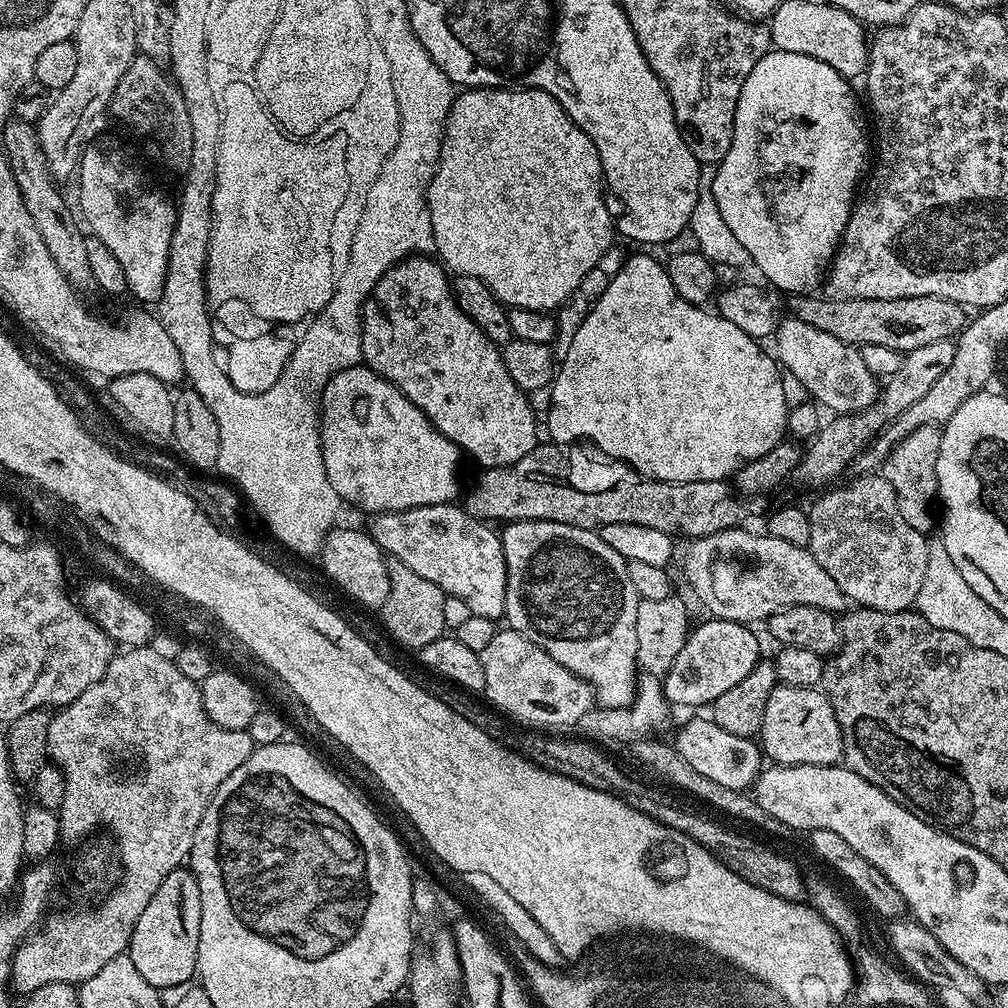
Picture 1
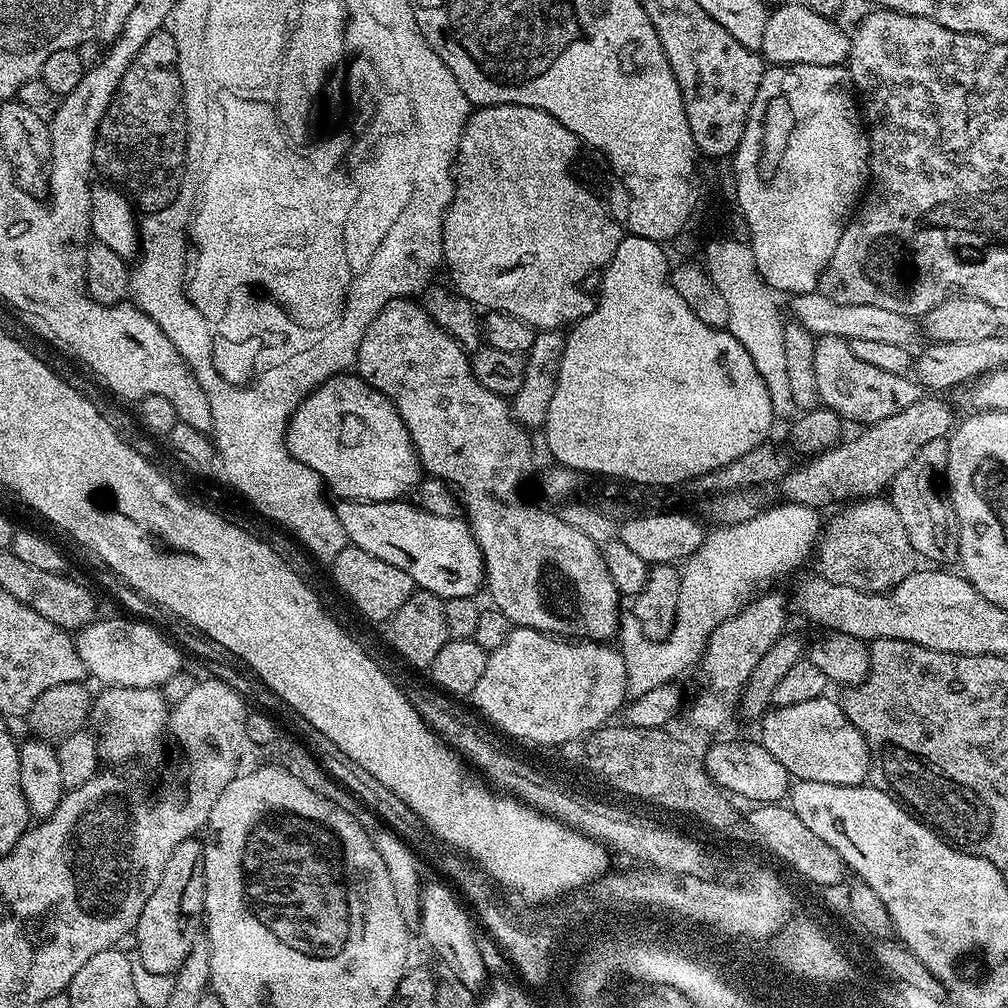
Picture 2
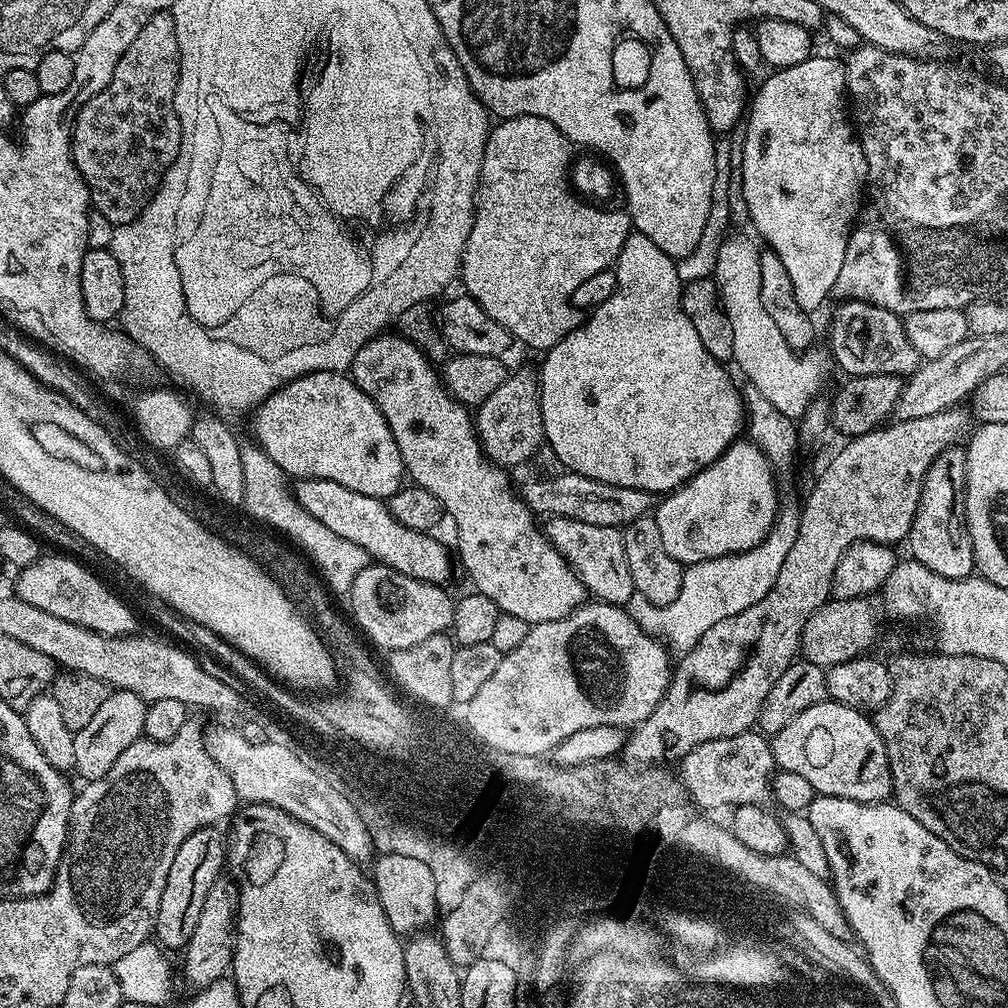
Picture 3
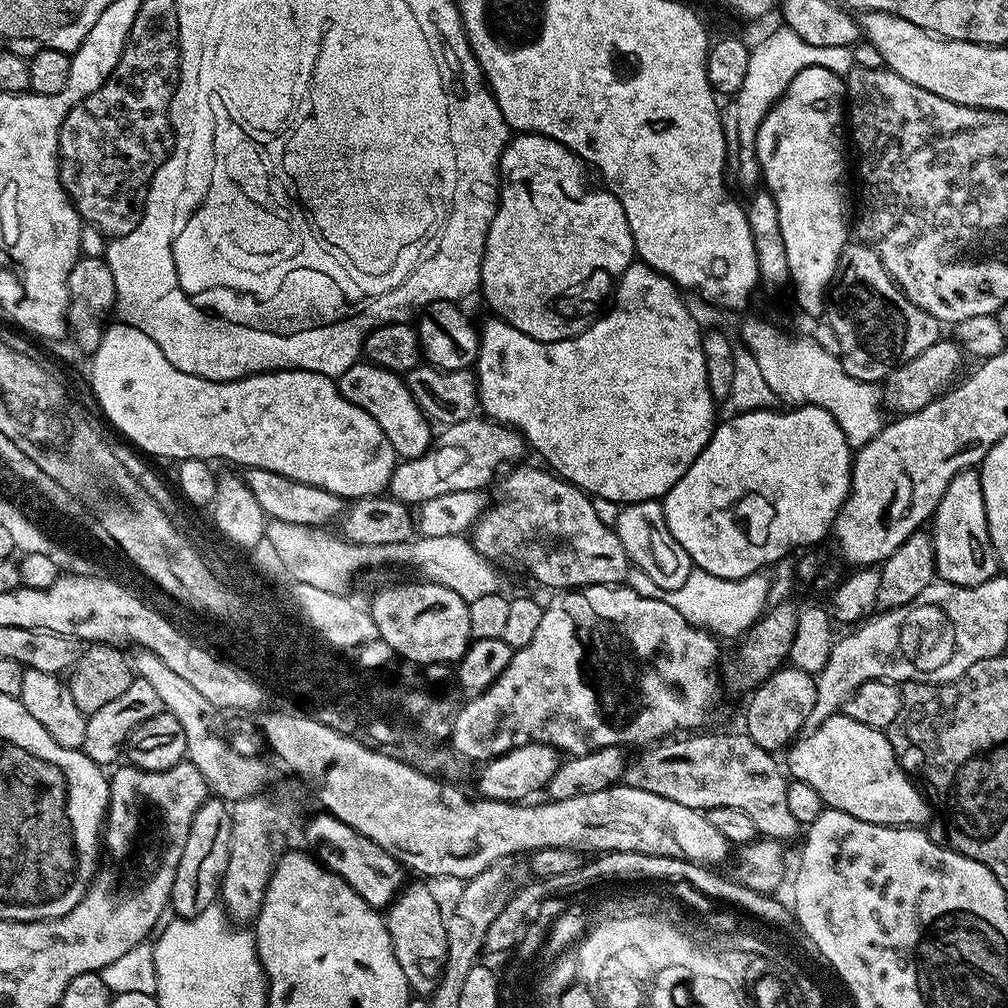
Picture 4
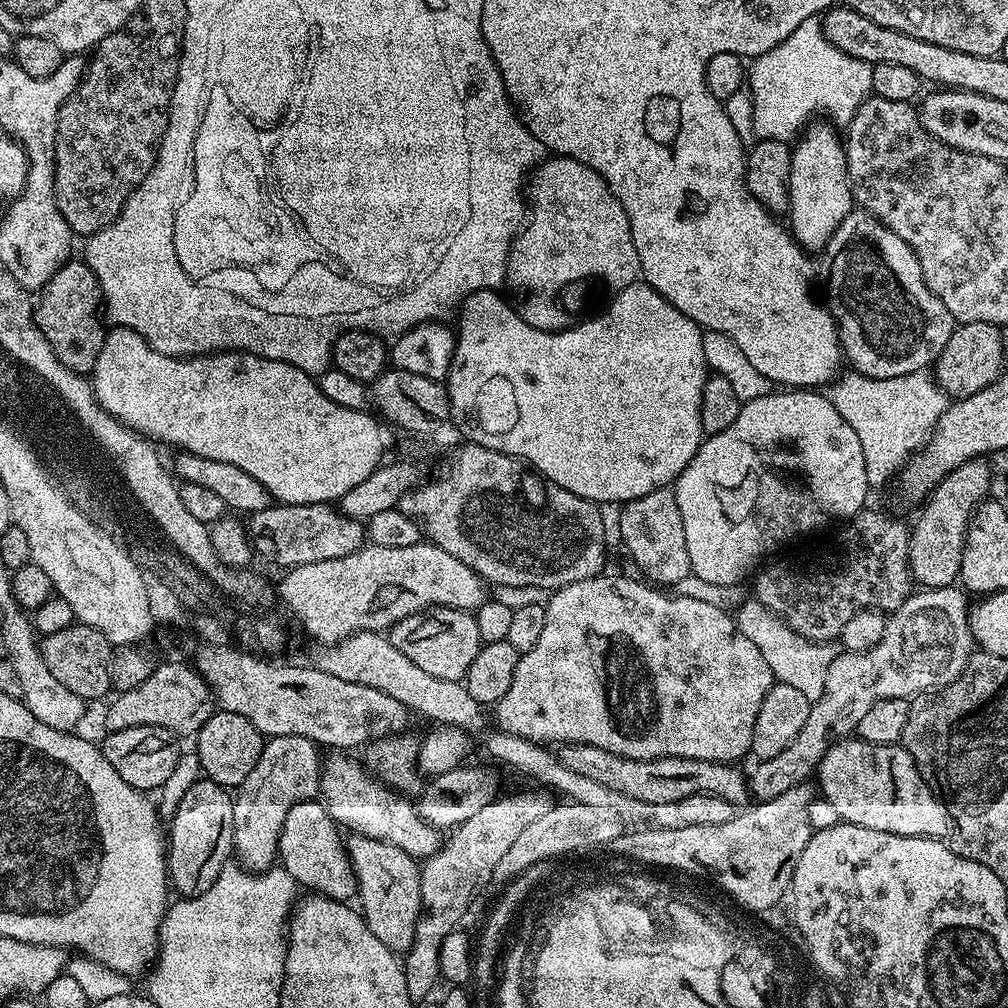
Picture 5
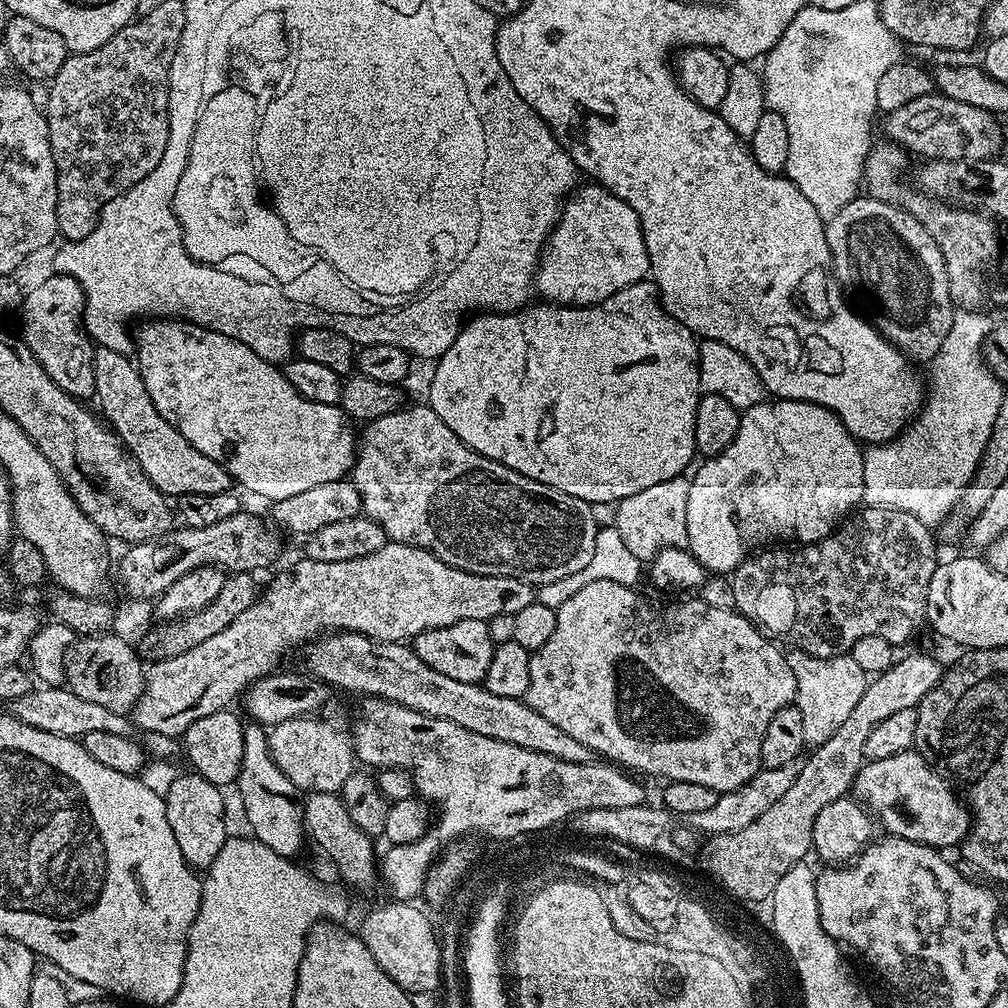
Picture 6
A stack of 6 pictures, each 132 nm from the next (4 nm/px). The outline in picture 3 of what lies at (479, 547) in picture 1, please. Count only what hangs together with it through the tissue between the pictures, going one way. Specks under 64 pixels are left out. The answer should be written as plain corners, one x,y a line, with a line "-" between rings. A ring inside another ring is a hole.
297,479
294,495
308,514
314,514
314,518
326,526
326,530
334,530
334,534
338,534
338,538
346,538
346,542
354,542
354,546
360,546
368,552
373,561
427,584
444,586
449,583
447,580
452,576
452,560
443,542
435,540
435,535
410,530
399,524
390,514
385,501
346,490
346,486
329,480

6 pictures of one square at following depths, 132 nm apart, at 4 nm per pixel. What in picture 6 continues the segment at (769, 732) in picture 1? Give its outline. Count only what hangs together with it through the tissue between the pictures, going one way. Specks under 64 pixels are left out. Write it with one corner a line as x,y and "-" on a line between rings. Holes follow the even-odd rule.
915,750
865,762
856,776
854,796
866,805
869,813
878,821
879,827
880,824
884,827
885,833
901,836
903,840
925,844
937,850
949,850
948,848
954,847
955,844
956,847
963,845
968,829
972,827
972,814
967,804
954,791
953,785

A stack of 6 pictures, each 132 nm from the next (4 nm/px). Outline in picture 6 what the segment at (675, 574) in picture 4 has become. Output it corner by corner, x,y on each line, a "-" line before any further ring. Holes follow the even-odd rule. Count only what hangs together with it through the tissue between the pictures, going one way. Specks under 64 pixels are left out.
687,475
675,476
658,486
650,486
615,505
614,526
622,534
622,542
641,562
651,562
667,548
688,548
686,506
690,503
691,479

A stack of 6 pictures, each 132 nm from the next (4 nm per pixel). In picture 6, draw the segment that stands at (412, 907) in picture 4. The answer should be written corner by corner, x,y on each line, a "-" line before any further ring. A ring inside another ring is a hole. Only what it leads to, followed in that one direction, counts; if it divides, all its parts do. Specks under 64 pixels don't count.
310,792
307,793
304,805
304,826
307,835
332,859
332,864
336,867
336,872
348,884
353,884
356,888
368,888
375,880
378,880
378,852
376,856
376,848
373,837
367,836
362,830
358,830
358,826
354,826
354,818
350,818
350,814
346,810
343,799
335,792

